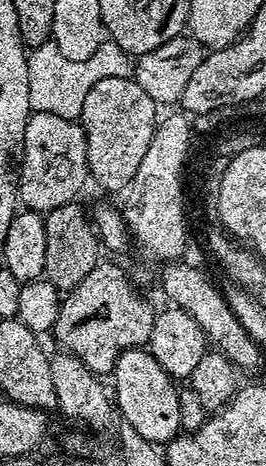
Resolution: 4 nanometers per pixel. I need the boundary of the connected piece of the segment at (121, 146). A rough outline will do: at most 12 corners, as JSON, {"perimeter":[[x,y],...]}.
{"perimeter":[[131,76],[101,78],[81,123],[87,170],[129,186],[157,105]]}

